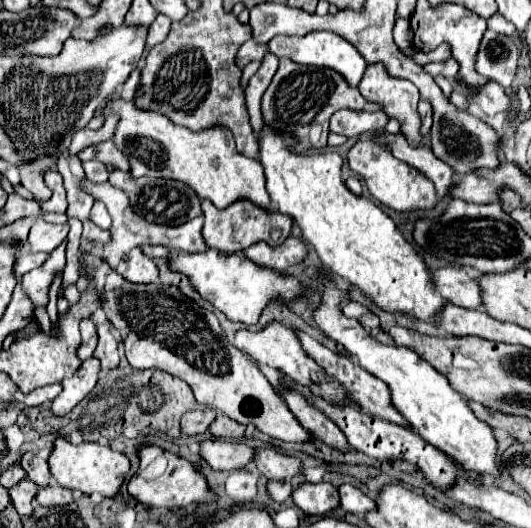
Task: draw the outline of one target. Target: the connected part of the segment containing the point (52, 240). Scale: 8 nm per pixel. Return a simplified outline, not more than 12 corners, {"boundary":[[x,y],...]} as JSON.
{"boundary":[[37,219],[29,231],[31,251],[51,253],[69,225]]}

